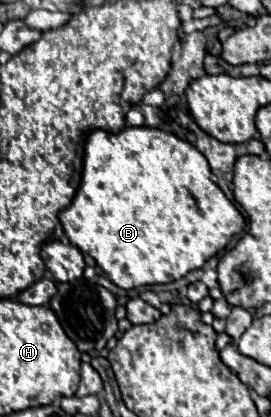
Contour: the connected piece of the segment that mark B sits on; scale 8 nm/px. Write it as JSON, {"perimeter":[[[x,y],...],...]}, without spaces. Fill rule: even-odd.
{"perimeter":[[[127,126],[117,134],[93,130],[87,136],[81,184],[73,202],[61,210],[59,220],[69,242],[89,254],[107,278],[125,290],[183,278],[187,272],[201,268],[229,244],[231,236],[245,228],[241,212],[211,180],[207,158],[175,134],[149,126]]]}

